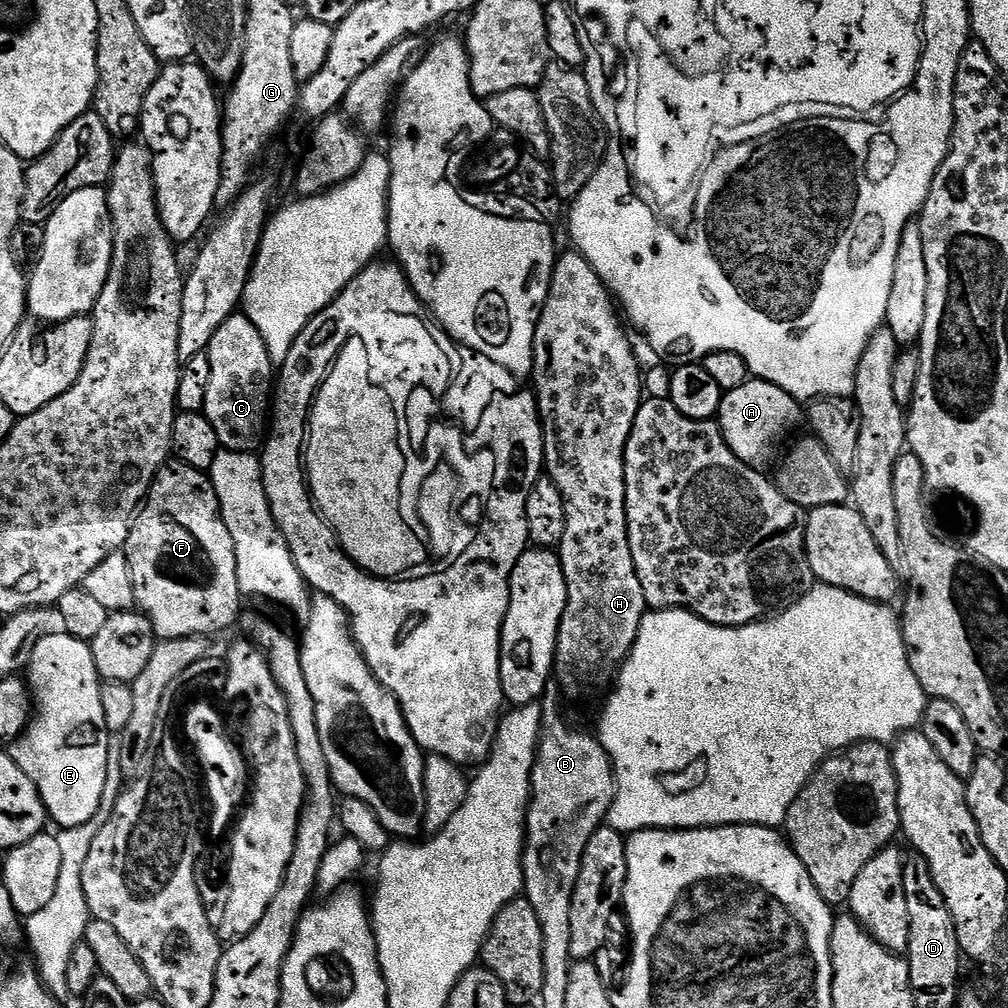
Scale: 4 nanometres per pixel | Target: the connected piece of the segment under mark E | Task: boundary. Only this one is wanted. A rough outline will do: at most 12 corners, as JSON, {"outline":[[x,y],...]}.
{"outline":[[89,641],[34,646],[10,746],[57,829],[94,818],[110,733]]}

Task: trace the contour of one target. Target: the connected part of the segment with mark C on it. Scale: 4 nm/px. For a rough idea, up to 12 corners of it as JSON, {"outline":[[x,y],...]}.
{"outline":[[258,326],[210,338],[204,416],[221,449],[255,453],[274,404]]}

